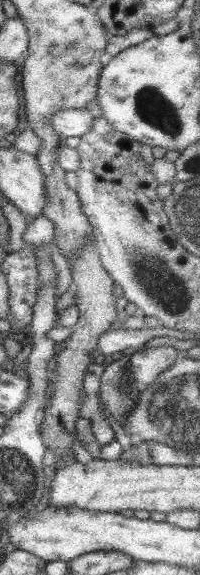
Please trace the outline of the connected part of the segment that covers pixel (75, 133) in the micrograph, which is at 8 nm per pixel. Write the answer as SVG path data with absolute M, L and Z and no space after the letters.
M87 108L66 109L52 115L48 122L62 139L81 137L92 131L94 117Z

